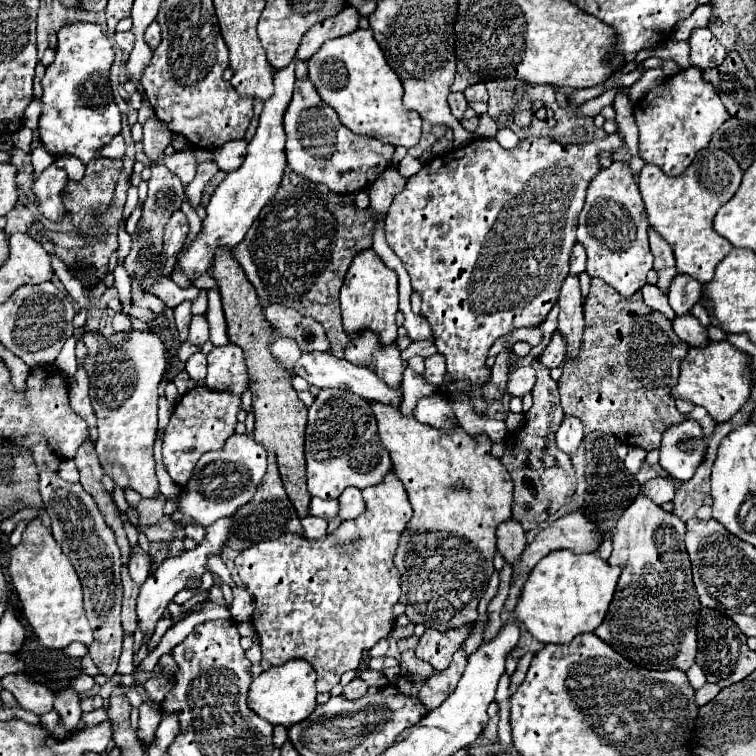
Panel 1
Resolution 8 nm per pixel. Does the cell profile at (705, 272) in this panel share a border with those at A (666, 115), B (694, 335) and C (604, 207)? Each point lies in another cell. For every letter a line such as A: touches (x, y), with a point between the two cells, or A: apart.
A: touches (680, 173)
B: apart
C: touches (643, 201)

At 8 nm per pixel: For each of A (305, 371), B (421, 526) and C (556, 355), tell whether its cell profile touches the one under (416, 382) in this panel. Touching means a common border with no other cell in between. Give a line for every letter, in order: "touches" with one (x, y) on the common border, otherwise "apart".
A: touches (403, 395)
B: touches (402, 414)
C: apart

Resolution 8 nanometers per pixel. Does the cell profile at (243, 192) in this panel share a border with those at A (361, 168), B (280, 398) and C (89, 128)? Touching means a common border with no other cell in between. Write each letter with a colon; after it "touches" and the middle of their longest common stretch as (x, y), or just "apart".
A: touches (283, 126)
B: touches (216, 254)
C: apart

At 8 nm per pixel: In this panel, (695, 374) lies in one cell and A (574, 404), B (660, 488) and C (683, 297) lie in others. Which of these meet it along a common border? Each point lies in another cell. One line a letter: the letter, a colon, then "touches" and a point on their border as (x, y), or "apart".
A: touches (679, 374)
B: apart
C: apart

